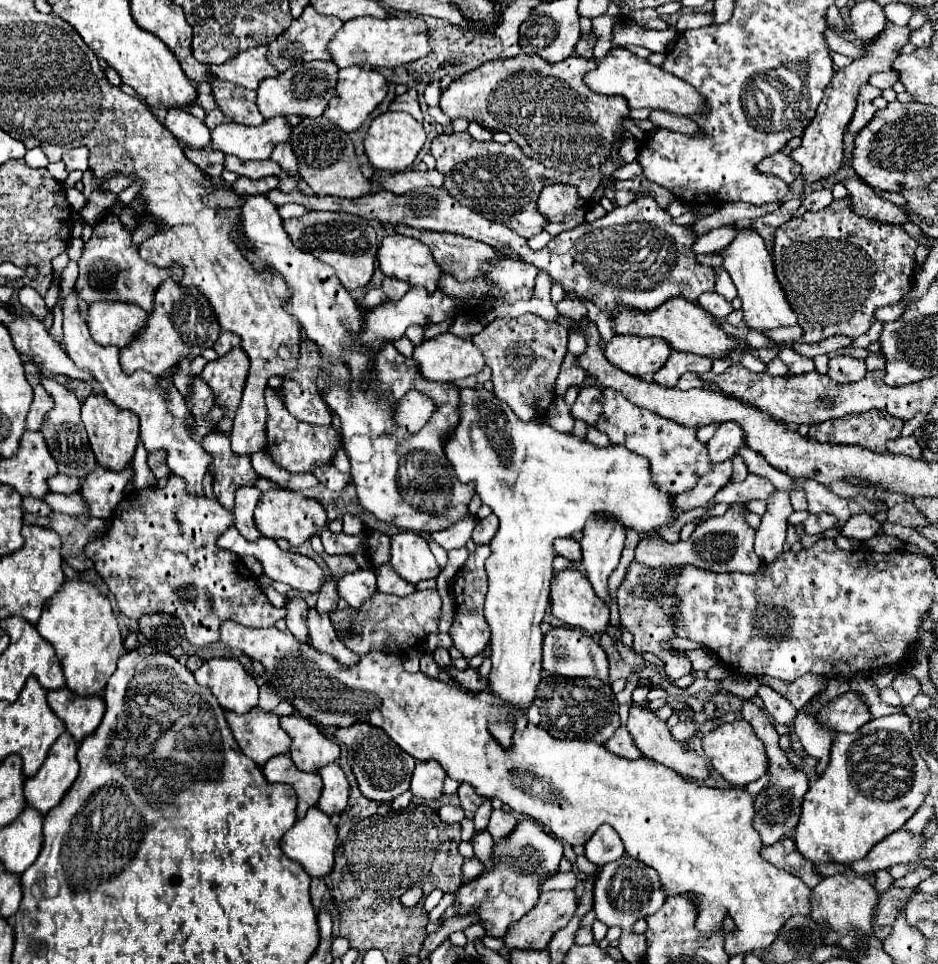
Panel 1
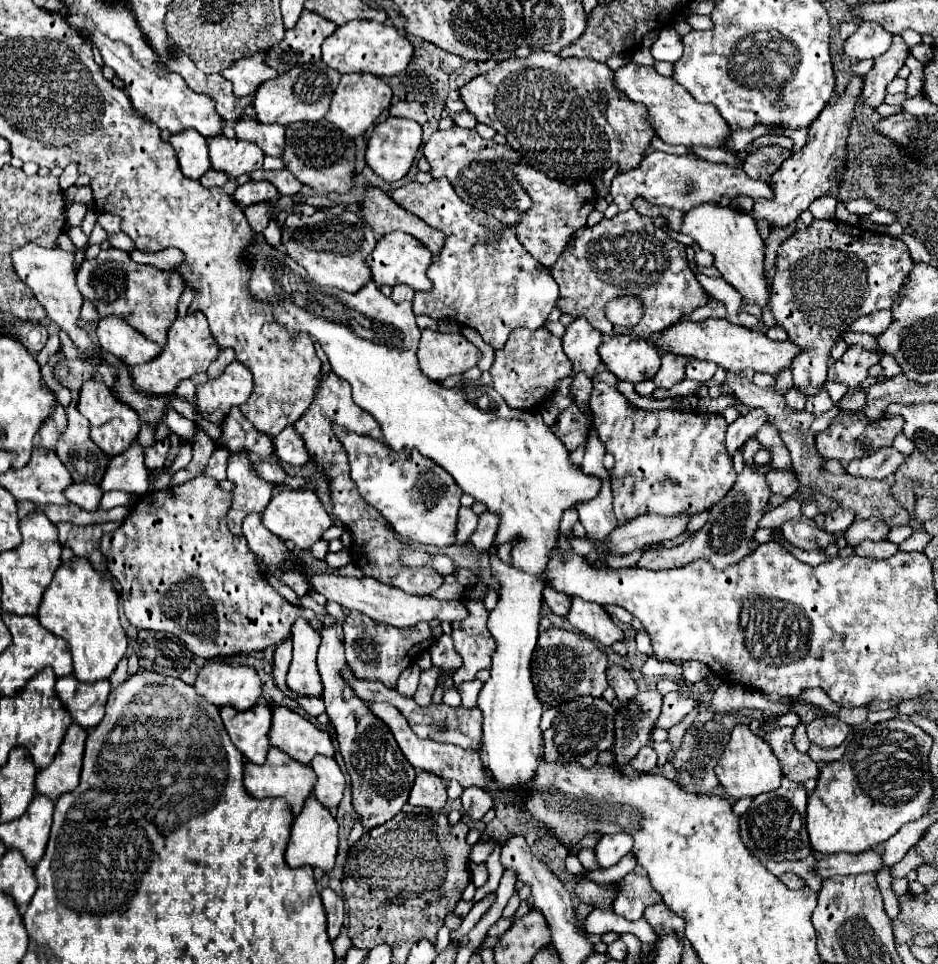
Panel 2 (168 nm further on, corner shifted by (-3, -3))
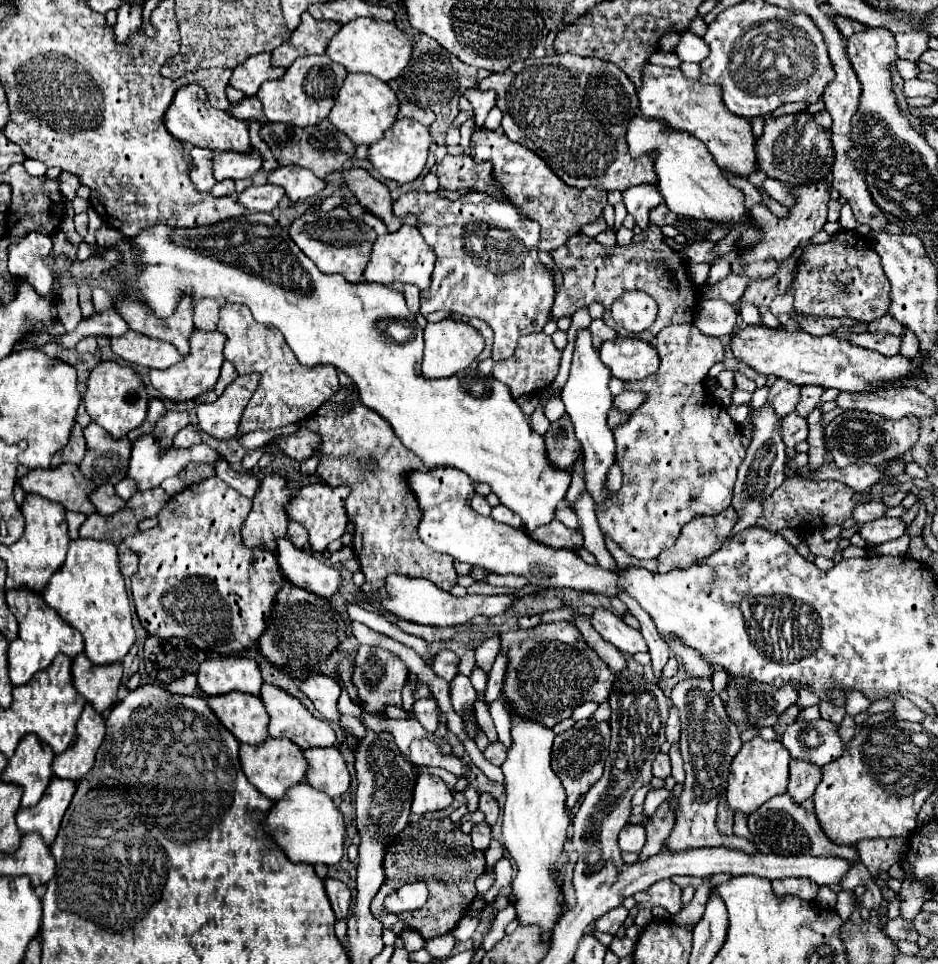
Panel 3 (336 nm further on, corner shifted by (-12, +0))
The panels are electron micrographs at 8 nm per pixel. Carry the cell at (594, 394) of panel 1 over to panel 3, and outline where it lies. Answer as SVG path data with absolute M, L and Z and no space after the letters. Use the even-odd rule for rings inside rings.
M563 415L559 421L551 423L551 427L545 433L545 447L547 447L547 457L551 459L553 467L559 469L569 469L577 455L579 455L579 441L575 439L575 431L571 427L569 415Z

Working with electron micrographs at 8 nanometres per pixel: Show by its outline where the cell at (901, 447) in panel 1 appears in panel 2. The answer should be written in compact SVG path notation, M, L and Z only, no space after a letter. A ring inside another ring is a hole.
M884 446L882 450L876 450L876 452L870 454L870 456L852 460L852 462L846 466L846 472L852 474L852 476L884 480L888 474L894 474L906 460L908 460L906 454L900 454L898 450Z

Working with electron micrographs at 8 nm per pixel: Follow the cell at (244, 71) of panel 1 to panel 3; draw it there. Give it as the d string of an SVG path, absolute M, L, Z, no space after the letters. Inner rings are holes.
M263 51L255 57L249 57L239 67L235 67L233 75L229 79L229 85L251 97L251 95L257 95L259 87L265 81L279 79L279 77L283 77L283 73L285 73L283 67L273 67L271 65L271 53Z

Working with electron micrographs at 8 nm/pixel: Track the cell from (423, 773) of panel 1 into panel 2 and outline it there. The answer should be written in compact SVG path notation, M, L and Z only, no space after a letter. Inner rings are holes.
M426 770L418 772L408 802L412 806L424 806L430 810L442 810L446 804L446 780Z

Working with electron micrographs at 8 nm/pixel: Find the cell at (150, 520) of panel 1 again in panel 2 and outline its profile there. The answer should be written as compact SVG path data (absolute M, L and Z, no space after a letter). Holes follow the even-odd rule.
M200 474L180 486L146 492L130 508L122 526L104 534L100 540L100 550L108 560L108 572L120 584L120 598L128 622L138 630L146 628L176 634L188 650L200 658L230 656L276 646L290 634L290 626L298 616L312 620L310 614L314 614L310 610L300 610L276 594L254 564L254 554L248 548L246 538L230 534L226 524L230 502L230 492L220 490L214 478Z

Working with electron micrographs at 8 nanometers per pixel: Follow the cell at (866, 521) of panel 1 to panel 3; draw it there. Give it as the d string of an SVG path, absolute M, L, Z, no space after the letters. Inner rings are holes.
M881 517L875 519L871 523L863 523L859 529L859 535L869 541L871 545L881 545L885 541L897 539L905 535L905 525L901 519L889 519L889 517Z

